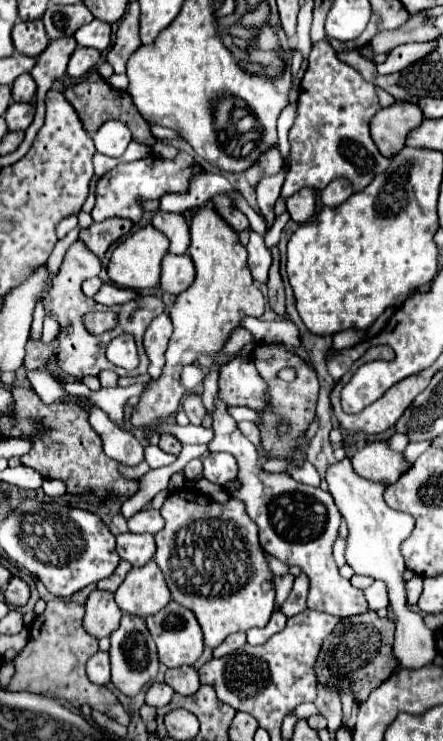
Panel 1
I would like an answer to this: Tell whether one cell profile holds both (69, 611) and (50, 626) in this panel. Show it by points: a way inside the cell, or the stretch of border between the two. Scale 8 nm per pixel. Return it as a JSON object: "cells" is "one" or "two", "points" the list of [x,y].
{"cells":"one","points":[[59,620]]}

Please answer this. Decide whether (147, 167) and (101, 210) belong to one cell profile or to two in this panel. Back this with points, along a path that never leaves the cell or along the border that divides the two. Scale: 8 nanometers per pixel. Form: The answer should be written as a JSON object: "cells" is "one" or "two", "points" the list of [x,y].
{"cells":"one","points":[[114,206]]}

